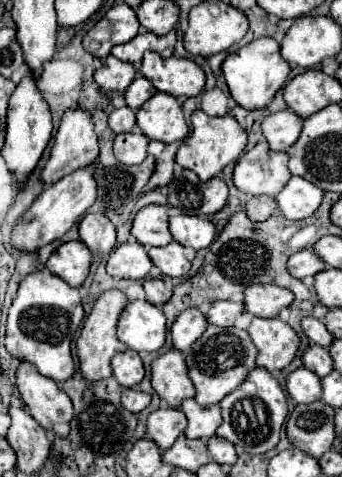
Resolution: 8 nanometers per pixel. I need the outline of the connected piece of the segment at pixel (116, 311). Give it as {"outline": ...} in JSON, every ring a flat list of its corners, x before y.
{"outline":[[113,289,113,291,105,291,99,295,99,299,95,301,89,317,85,319,83,323,83,329,81,329,81,335,77,339,77,357,79,357,79,365,81,365,81,373,83,377,91,383,91,381,97,381,97,379,105,379,105,377,111,377,113,375,113,369,111,369,111,357,119,351,125,351,127,347,117,339,117,323,119,323,119,317,121,317,121,311,125,309,125,305,129,303,127,295,119,289]]}

